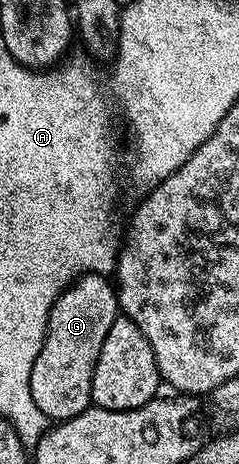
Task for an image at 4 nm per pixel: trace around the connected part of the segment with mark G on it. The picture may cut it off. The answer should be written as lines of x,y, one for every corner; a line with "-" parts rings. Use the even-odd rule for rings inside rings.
87,273
69,285
50,308
46,338
36,363
32,363
30,386
32,399
40,411
54,423
67,421
91,408
92,375
104,335
120,315
118,294
101,273

